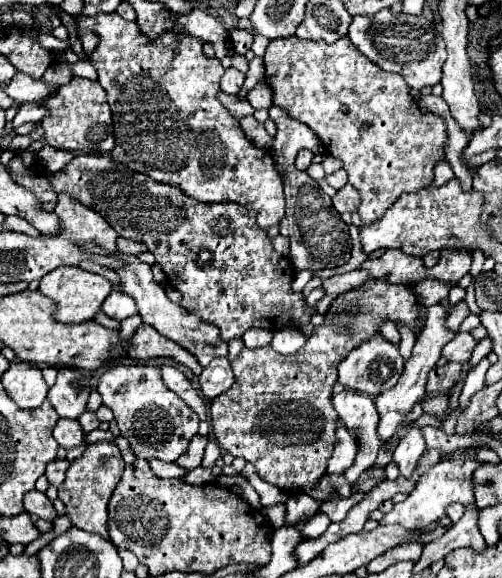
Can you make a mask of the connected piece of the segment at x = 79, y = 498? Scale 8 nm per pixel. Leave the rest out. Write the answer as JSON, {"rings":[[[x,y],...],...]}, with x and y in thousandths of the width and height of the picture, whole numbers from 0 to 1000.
{"rings":[[[225,765],[177,768],[173,779],[165,782],[165,789],[157,789],[153,796],[141,799],[141,806],[133,813],[133,824],[129,824],[129,834],[114,844],[118,848],[118,865],[133,879],[133,893],[141,900],[141,910],[161,913],[169,920],[197,924],[197,927],[217,934],[213,872],[217,872],[217,862],[221,862],[225,848],[233,844],[233,834],[241,830],[245,810],[249,810],[249,799],[241,792],[237,775]]]}

